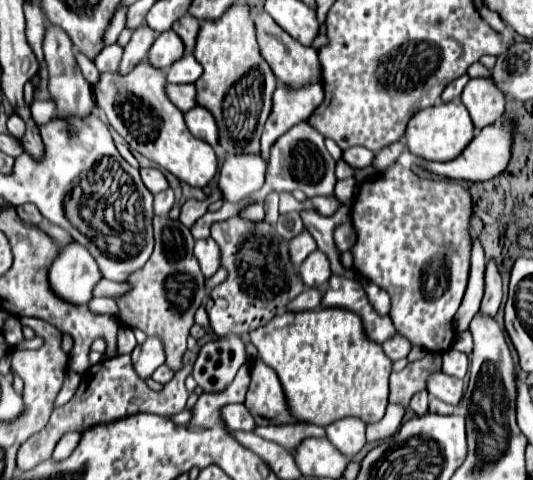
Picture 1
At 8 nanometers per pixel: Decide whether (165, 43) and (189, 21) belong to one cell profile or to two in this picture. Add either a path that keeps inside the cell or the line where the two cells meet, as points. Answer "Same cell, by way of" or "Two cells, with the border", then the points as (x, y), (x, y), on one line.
Two cells, with the border (171, 29), (174, 32), (176, 32), (176, 34), (180, 36), (180, 38), (182, 39), (182, 42), (184, 42), (185, 54)

